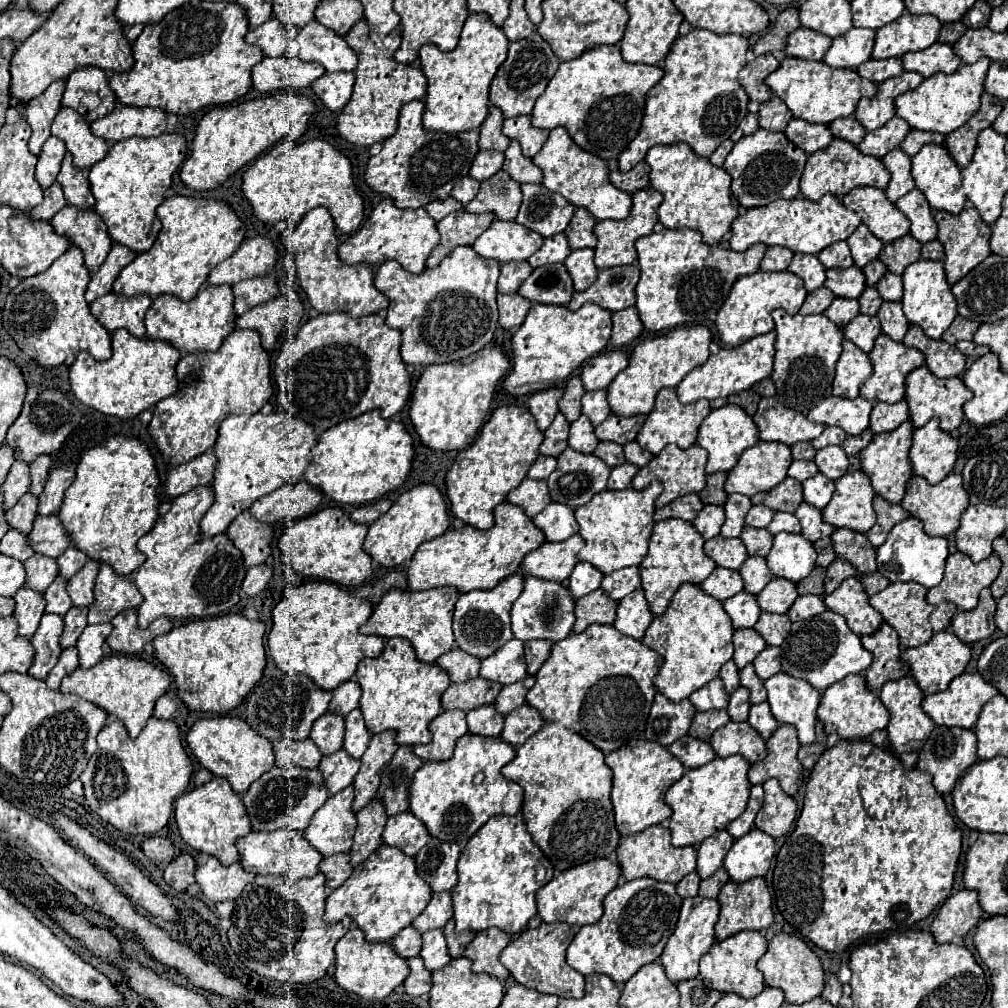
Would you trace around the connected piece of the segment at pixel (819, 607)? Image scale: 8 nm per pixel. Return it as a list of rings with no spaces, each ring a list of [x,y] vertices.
[[[807,594],[807,596],[799,596],[799,598],[795,600],[795,604],[793,604],[791,610],[787,612],[787,616],[789,616],[791,622],[795,622],[795,620],[805,620],[805,618],[817,616],[817,614],[821,614],[823,610],[827,610],[825,602],[823,602],[819,596]]]

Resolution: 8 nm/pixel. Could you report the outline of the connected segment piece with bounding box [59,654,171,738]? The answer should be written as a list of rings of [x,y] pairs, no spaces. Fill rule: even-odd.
[[[111,654],[105,656],[99,664],[95,664],[89,670],[77,668],[73,674],[67,674],[61,682],[61,692],[67,694],[77,694],[85,698],[87,702],[99,706],[107,714],[115,716],[117,720],[123,722],[129,738],[137,738],[139,732],[145,728],[147,720],[153,714],[153,706],[159,696],[165,694],[169,688],[169,674],[145,660],[131,658],[131,656],[121,656],[121,654]]]

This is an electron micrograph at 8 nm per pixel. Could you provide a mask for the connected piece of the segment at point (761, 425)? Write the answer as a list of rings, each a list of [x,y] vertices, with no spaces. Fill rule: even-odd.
[[[761,398],[759,408],[753,416],[759,430],[759,440],[763,442],[783,442],[793,446],[797,442],[807,442],[823,432],[823,424],[809,422],[801,412],[785,408],[775,398]]]

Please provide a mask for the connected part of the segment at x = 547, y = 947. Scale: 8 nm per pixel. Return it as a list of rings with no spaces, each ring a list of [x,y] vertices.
[[[541,922],[537,928],[527,928],[519,934],[519,938],[511,940],[501,952],[499,960],[511,972],[511,976],[525,988],[543,990],[543,994],[555,994],[559,998],[581,998],[585,994],[585,978],[565,960],[565,950],[571,940],[571,926]]]

